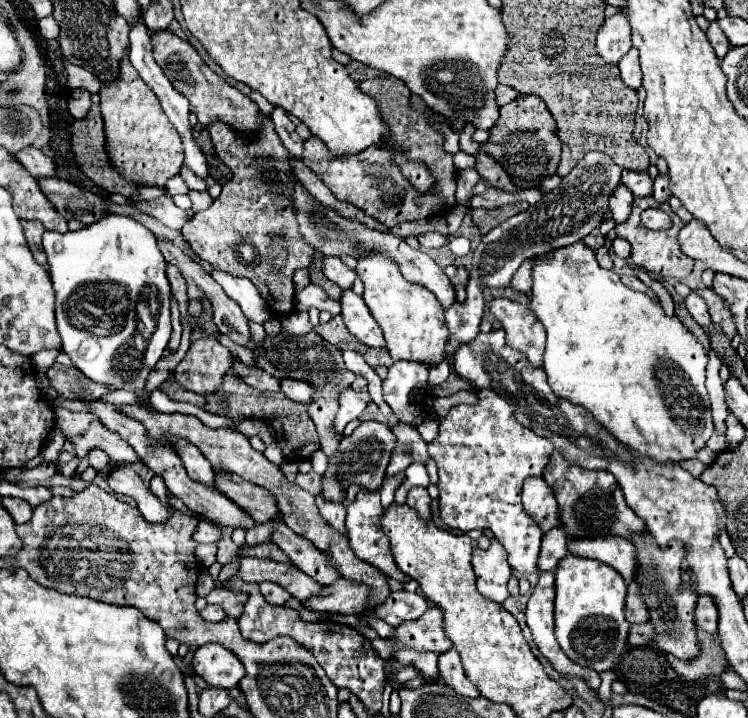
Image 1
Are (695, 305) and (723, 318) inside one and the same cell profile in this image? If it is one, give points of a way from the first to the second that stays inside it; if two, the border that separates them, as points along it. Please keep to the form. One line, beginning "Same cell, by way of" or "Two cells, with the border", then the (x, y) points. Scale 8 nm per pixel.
Two cells, with the border (695, 291), (707, 303), (708, 311), (711, 315), (713, 325)

